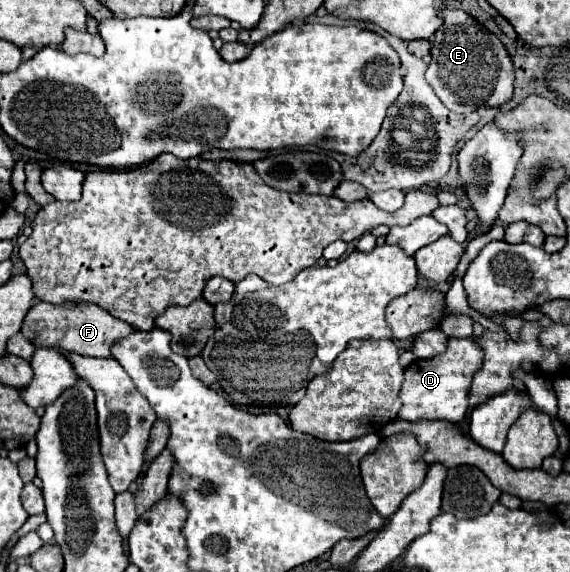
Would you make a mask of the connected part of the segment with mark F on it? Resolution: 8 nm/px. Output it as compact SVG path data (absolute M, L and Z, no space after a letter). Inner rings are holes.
M39 301L25 315L21 333L35 347L57 347L57 349L65 349L65 351L75 351L79 355L107 359L107 357L111 357L113 341L133 333L133 327L123 323L121 319L115 319L105 309L101 309L101 307L93 305L93 303L65 301L61 305L53 305L53 303Z

